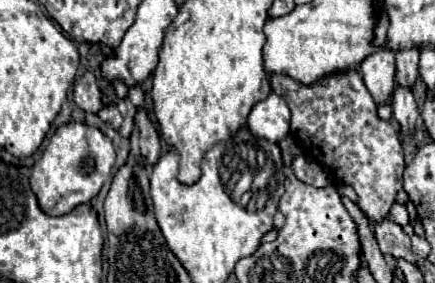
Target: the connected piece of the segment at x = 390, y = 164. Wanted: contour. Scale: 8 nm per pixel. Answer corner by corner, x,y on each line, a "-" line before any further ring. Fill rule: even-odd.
345,71
329,75
313,85
301,85
287,75
271,75
271,89
279,93
291,109
291,133
303,143
303,151
311,151
321,165
329,167
333,177
345,185
351,185
359,195
359,207
369,217
369,221
381,221
395,203
397,191
403,189
403,149
399,135
389,121
377,117
377,105
367,91
361,75
357,71

